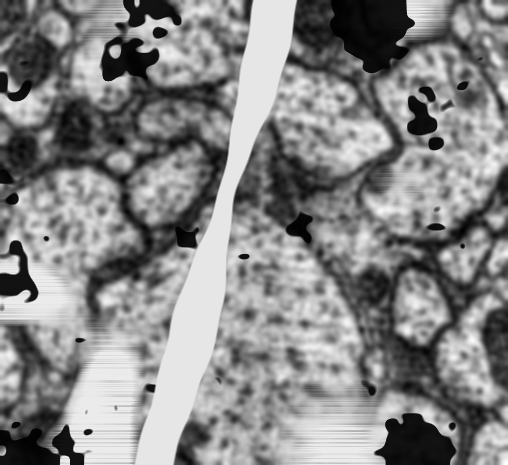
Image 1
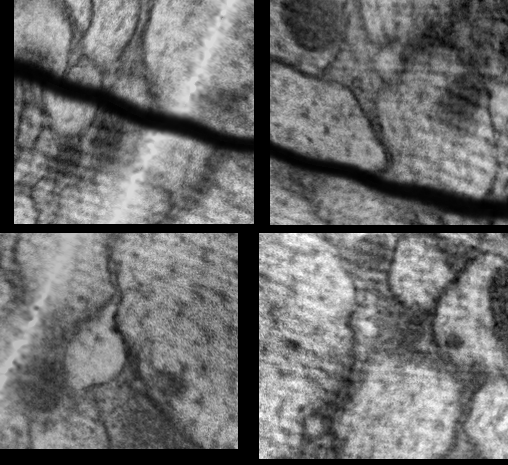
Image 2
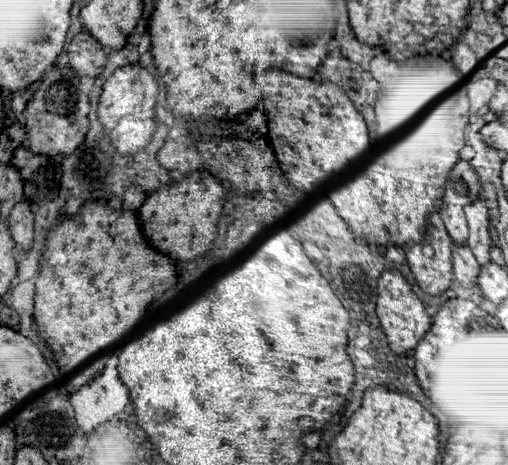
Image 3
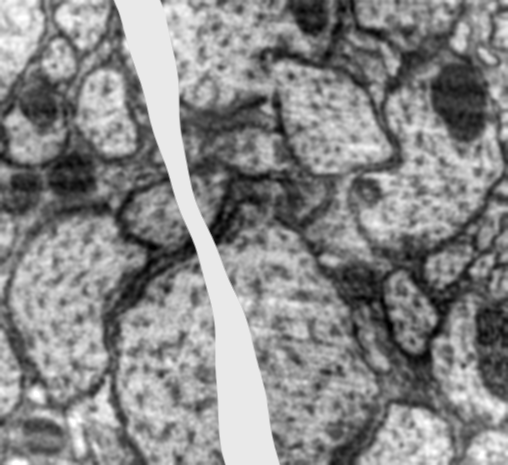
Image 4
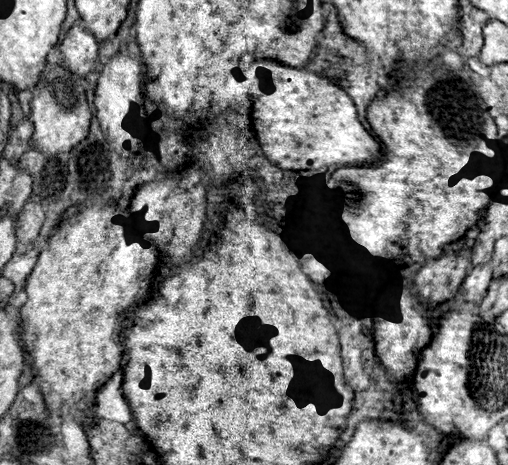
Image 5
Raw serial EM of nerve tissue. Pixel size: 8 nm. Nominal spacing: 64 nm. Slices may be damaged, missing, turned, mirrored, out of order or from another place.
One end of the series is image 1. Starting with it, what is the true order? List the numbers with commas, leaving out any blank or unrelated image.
1, 2, 3, 4, 5

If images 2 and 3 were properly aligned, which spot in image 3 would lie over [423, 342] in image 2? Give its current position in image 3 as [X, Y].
[407, 375]

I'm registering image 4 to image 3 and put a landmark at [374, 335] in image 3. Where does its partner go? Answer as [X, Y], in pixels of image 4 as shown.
[383, 331]

